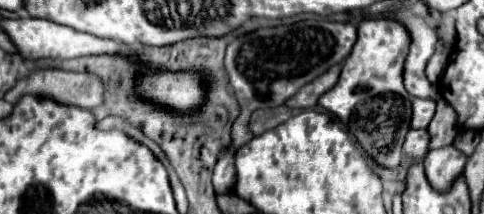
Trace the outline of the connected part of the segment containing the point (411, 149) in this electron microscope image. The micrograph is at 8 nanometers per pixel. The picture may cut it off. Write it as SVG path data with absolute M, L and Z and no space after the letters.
M410 129L402 149L410 159L422 161L424 155L428 153L428 131L426 129Z

